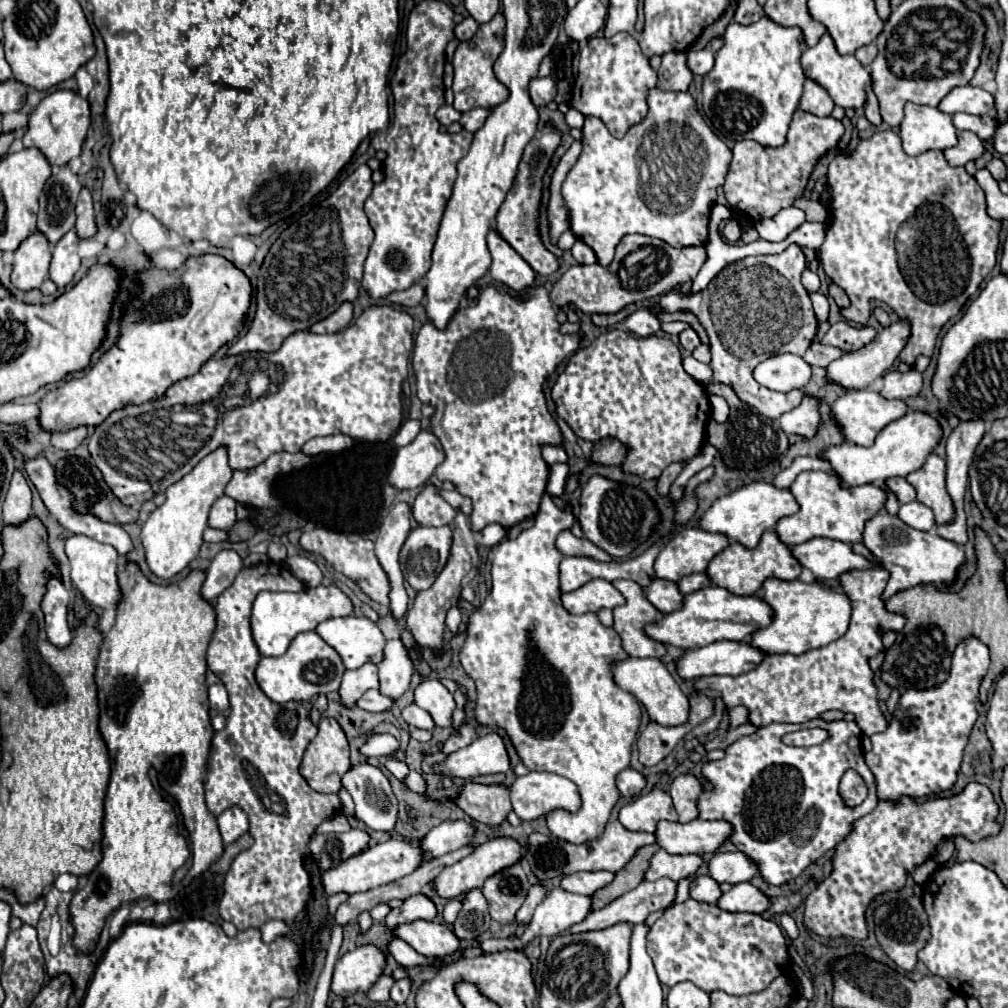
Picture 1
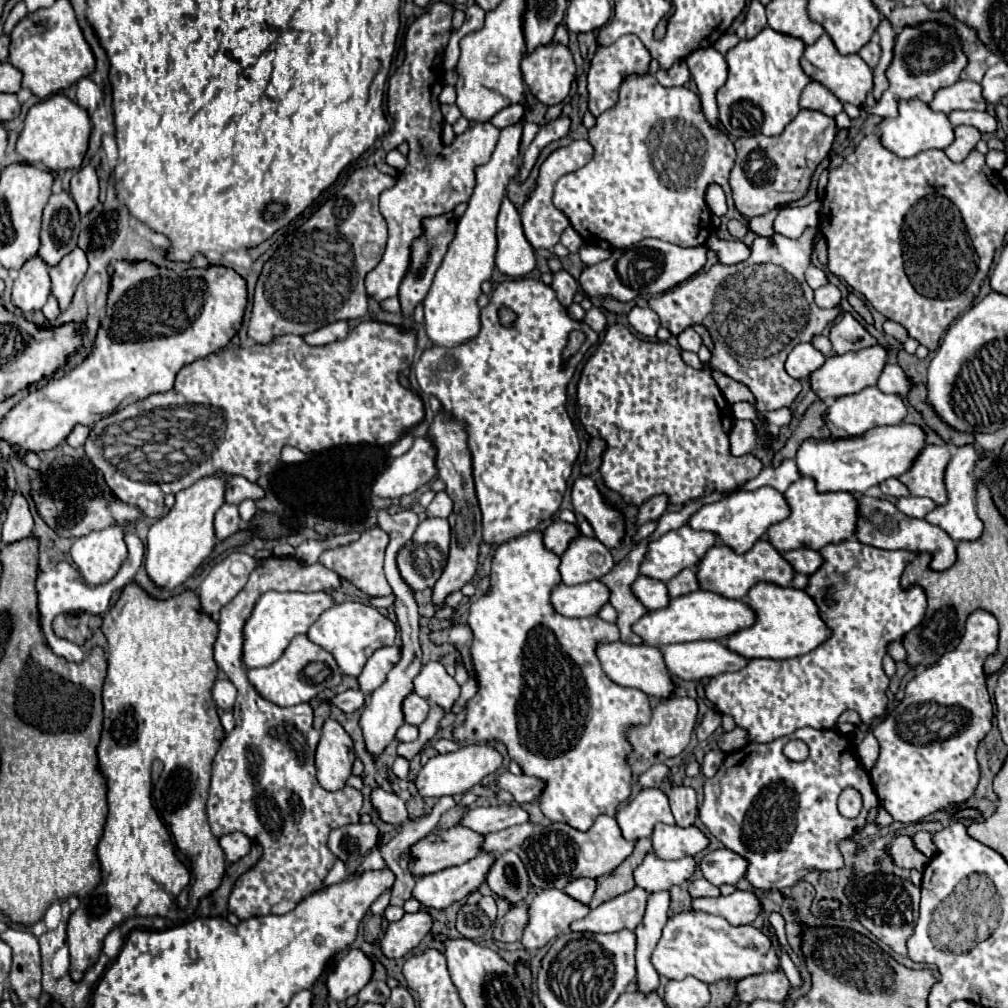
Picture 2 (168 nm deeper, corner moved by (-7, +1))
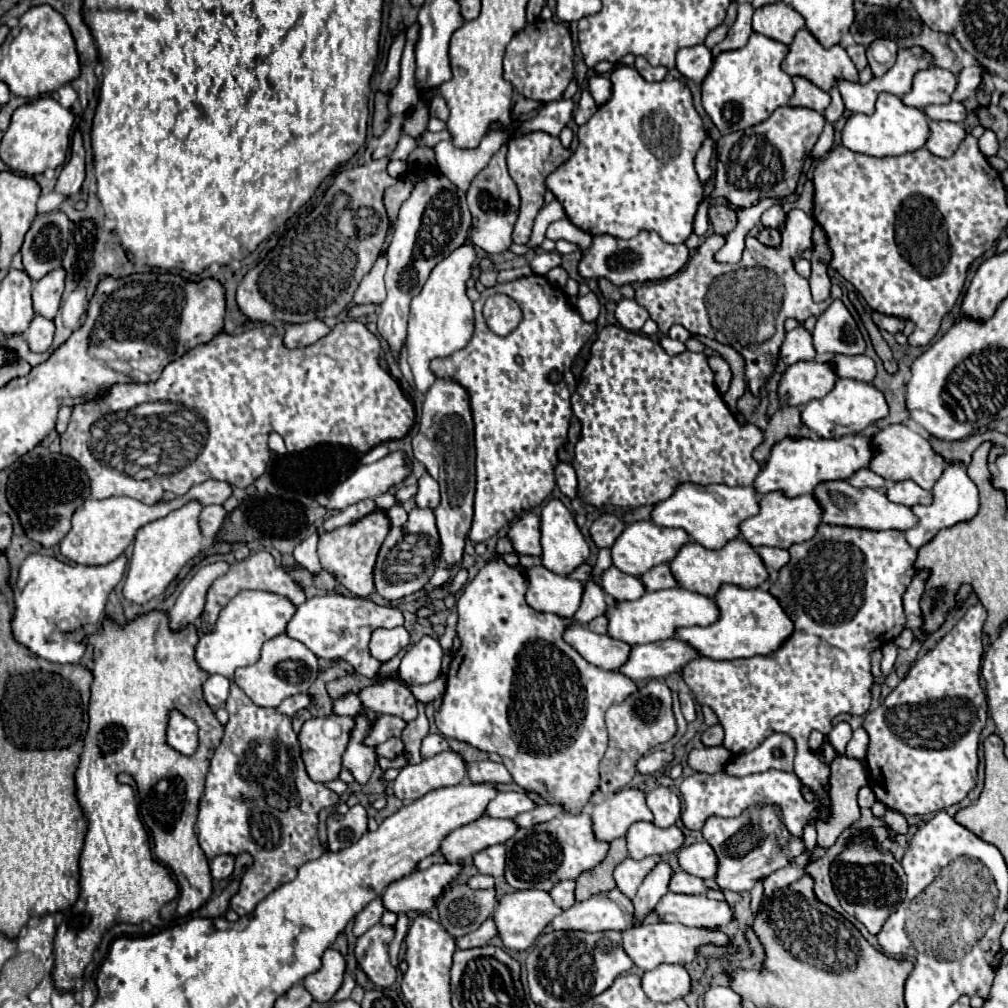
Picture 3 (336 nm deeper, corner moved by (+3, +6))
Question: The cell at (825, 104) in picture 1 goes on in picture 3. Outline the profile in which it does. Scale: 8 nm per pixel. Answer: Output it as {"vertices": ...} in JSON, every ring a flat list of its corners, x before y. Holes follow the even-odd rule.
{"vertices":[[793,77,793,85,795,85,795,93,789,101,789,107,809,107,823,113,825,107,831,103,829,93,819,89,805,77]]}

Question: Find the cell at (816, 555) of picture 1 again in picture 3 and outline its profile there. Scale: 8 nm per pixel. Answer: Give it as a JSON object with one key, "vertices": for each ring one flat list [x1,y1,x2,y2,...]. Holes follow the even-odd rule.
{"vertices":[[757,547,755,551,757,551,757,555,761,557,761,561,767,567,781,569,783,565,789,563,789,551,785,551,785,549,777,549,777,547]]}

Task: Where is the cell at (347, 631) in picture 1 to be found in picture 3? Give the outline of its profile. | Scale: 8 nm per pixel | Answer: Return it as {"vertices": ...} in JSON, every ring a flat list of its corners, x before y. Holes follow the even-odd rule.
{"vertices":[[329,593,329,595,311,597,305,603,297,605,297,611,293,619,289,619,283,633,307,645,317,657,329,661,341,657,353,665,355,673,373,679,379,673,381,663,377,663,377,659,369,655,369,637,377,627,391,629,397,625,403,625,403,613,399,607,381,607,366,598,343,597,339,593]]}

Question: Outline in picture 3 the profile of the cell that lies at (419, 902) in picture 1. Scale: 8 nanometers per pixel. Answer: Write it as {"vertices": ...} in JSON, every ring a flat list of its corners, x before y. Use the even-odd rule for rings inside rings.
{"vertices":[[377,923,365,935,361,935,355,945,359,969,377,987,391,987,397,979,397,971,389,963,389,945,393,941,393,935,393,927]]}

